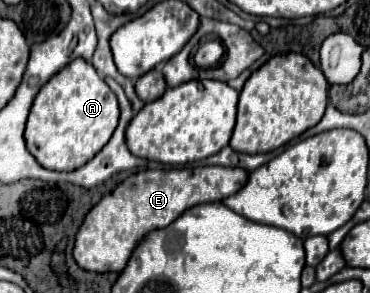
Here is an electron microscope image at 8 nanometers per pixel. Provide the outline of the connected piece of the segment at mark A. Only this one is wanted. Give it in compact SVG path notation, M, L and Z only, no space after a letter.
M74 59L38 91L26 123L26 147L46 169L74 171L108 143L118 125L118 115L118 101L110 87L88 61Z

